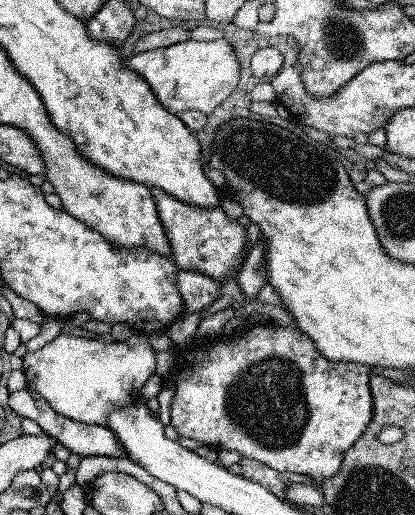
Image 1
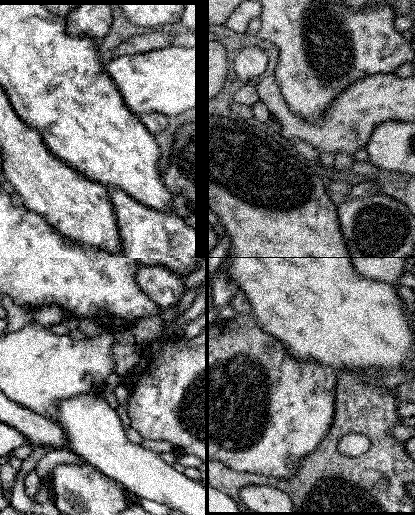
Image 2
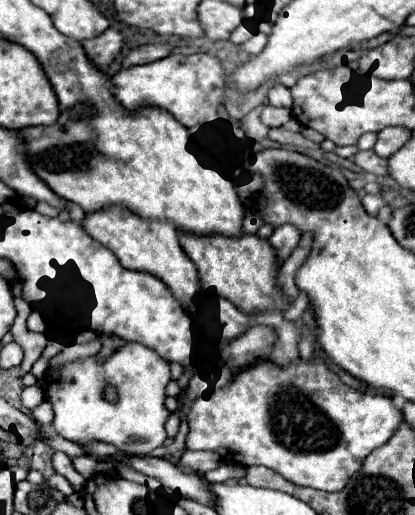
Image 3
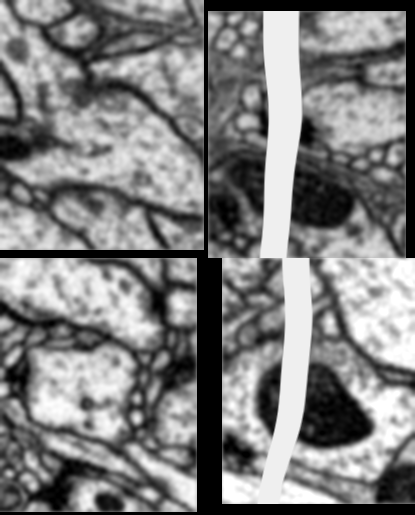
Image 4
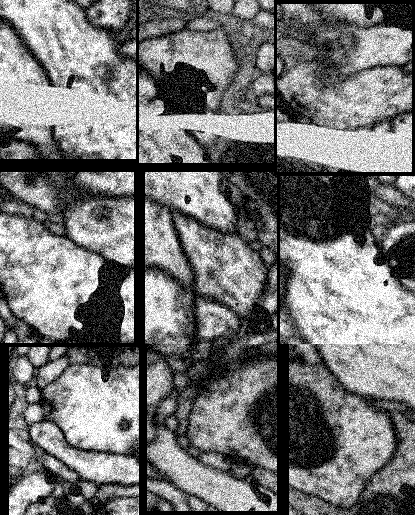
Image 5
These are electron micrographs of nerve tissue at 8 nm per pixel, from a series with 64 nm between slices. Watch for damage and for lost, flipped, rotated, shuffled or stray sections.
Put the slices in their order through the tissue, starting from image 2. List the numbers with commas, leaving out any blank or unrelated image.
2, 1, 5, 4, 3

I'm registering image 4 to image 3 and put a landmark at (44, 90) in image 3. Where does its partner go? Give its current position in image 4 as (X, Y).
(5, 79)

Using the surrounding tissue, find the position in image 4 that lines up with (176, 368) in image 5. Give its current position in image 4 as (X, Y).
(139, 357)

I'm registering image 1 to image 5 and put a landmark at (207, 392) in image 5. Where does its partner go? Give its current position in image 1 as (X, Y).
(193, 377)

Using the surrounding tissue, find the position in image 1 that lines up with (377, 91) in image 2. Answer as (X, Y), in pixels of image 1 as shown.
(394, 78)

